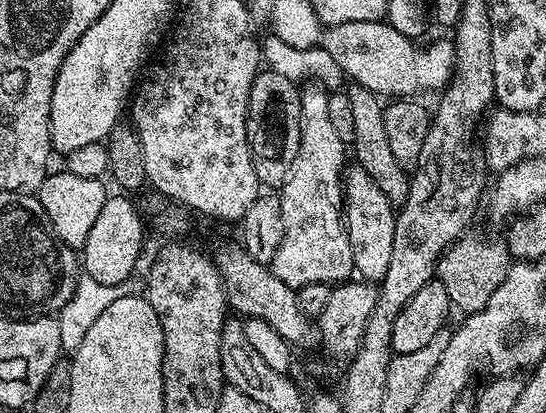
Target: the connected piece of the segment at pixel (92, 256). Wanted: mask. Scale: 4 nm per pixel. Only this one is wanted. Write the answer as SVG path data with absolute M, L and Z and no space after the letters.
M124 194L109 195L82 249L83 275L106 286L122 284L129 279L127 276L135 270L144 246L144 224L140 221L140 212L127 199L131 200Z

